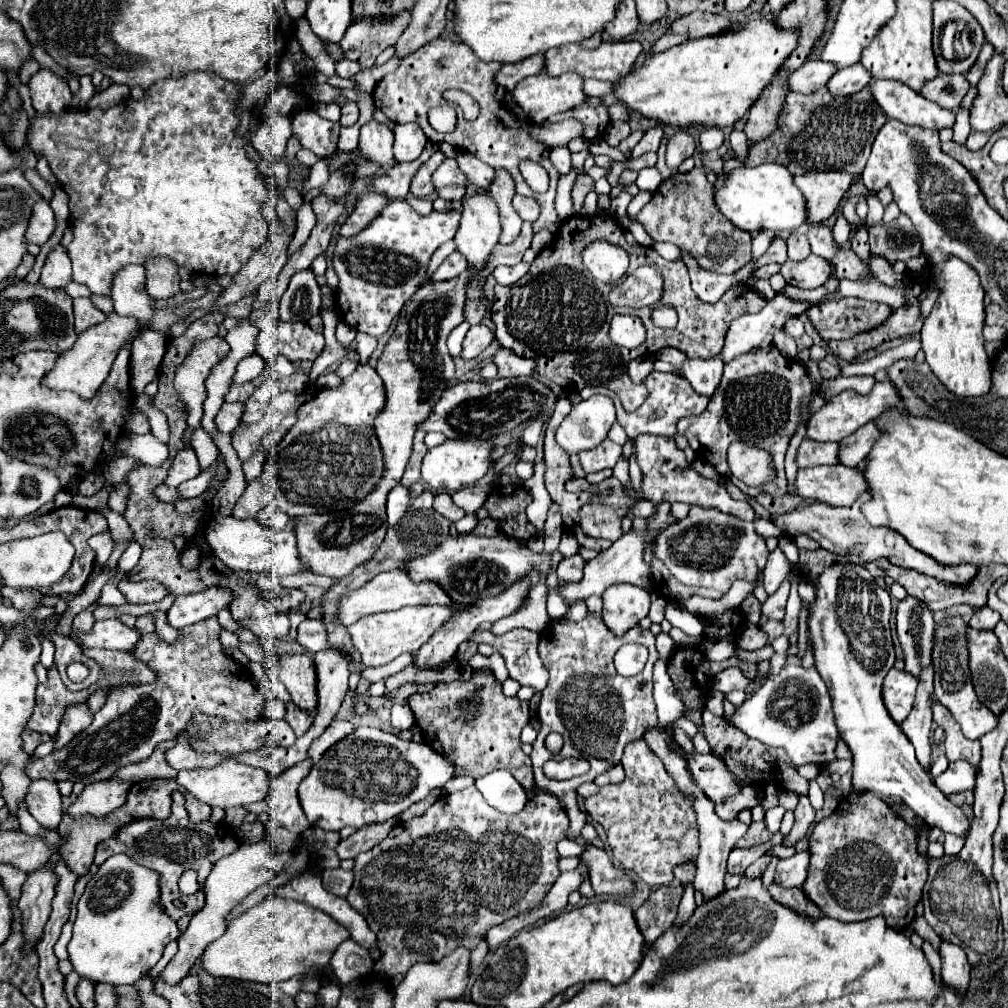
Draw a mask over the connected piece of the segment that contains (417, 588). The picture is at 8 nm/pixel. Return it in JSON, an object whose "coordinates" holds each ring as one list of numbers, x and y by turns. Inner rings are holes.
{"coordinates":[[398,568,398,570,388,570,378,574,366,586,342,598,338,608,338,618,342,624,350,626,358,622,362,616,376,614,376,612,390,612,390,610,400,610,404,606,418,606,418,604,450,604,450,602,452,602,450,596,440,588,440,584,434,584,434,580,414,582,410,580,410,576,406,576,406,572,402,572,402,568]]}

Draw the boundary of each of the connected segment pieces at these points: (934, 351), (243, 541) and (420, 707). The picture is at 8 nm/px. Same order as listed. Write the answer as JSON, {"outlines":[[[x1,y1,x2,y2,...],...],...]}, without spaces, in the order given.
{"outlines":[[[950,256,942,268,932,268,930,288,938,288,938,300,922,326,922,350,926,362,938,380,958,396,982,396,990,390,990,358,984,350,982,326,984,326,984,292,978,274,962,264,956,256]],[[216,516,206,532,206,542,212,548,212,554,220,558,230,570,242,572,266,572,272,576,294,576,300,572,310,572,302,560,298,560,296,536,290,528,274,532,266,526,260,526,256,520,238,520,234,516]],[[474,670,470,680,456,680,450,684,436,684,426,694,410,696,410,708,420,726,424,742,454,764,454,776,486,776,498,768,512,772,512,776,534,792,534,776,528,756,522,752,520,730,528,724,528,702,504,696,502,684,490,670]]]}

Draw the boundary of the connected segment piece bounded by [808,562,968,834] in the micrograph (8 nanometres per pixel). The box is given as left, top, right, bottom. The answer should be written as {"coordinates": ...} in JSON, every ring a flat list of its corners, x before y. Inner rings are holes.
{"coordinates":[[834,562,824,568,816,580,816,600,808,610,808,634,814,652,814,666,820,672,822,680,828,686,832,696,832,708,836,716,836,728,840,738,848,744,854,768,852,768,852,786,850,792,874,792,878,798,900,798,904,800,916,816,920,816,930,828,938,826,944,832,964,834,968,830,968,820,962,810,952,804,926,776,922,766,914,756,914,746,900,730,900,726,886,712,882,700,882,680,886,672,894,666,894,646,890,636,890,594,876,584,876,578,862,566,854,562]]}

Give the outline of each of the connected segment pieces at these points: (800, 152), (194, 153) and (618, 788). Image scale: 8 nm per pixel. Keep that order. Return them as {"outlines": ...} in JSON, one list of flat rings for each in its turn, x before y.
{"outlines":[[[826,88,808,96,790,92,786,96,784,112,778,120,778,130,770,138,754,144,748,150,744,164,752,168,758,164,776,162,786,166,792,174,826,170,860,174,870,156,870,146,884,122,886,116,880,106,872,102,868,88,856,92,850,98,832,98]],[[190,72,178,80,170,78,170,80,156,82,152,88,146,90,144,100,136,102,136,100,128,98,108,110,70,108,60,118,58,118,58,114,36,112,34,120,30,122,30,130,28,130,28,144,30,144,30,148,34,148,36,154,46,156,52,172,56,174,62,188,70,196,70,224,74,230,74,240,68,246,68,256,72,260,72,270,74,270,76,282,86,284,92,294,110,294,112,276,126,264,144,264,148,256,168,256,178,266,184,266,198,274,216,274,216,276,228,274,234,278,238,274,238,268,242,268,242,264,246,264,246,260,250,260,250,252,254,252,254,248,260,248,266,242,268,226,266,226,266,220,262,220,264,218,262,202,268,202,270,190,268,190,264,176,256,168,256,162,248,158,248,152,246,152,248,140,244,136,236,134,240,120,234,114,234,104,236,104,240,90,242,90,242,84,228,82,212,72]],[[632,740,620,762,626,770,624,782,586,798,584,810,604,826,608,846,626,870,636,872,650,886,668,884,674,880,672,868,698,854,698,826,692,802,682,796,644,740]]]}

